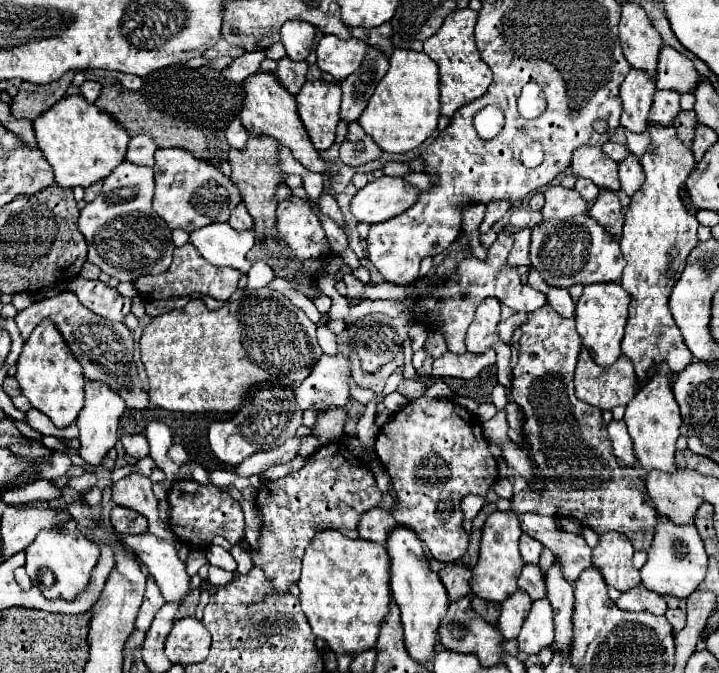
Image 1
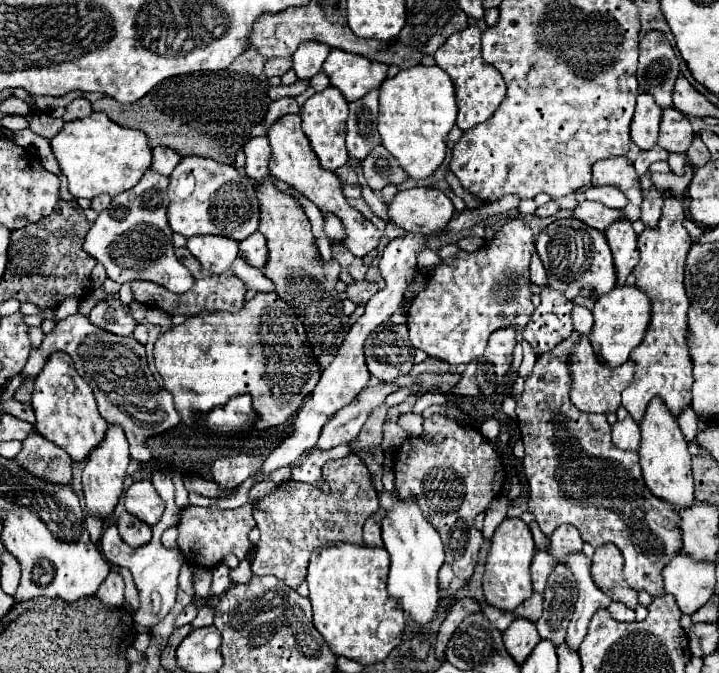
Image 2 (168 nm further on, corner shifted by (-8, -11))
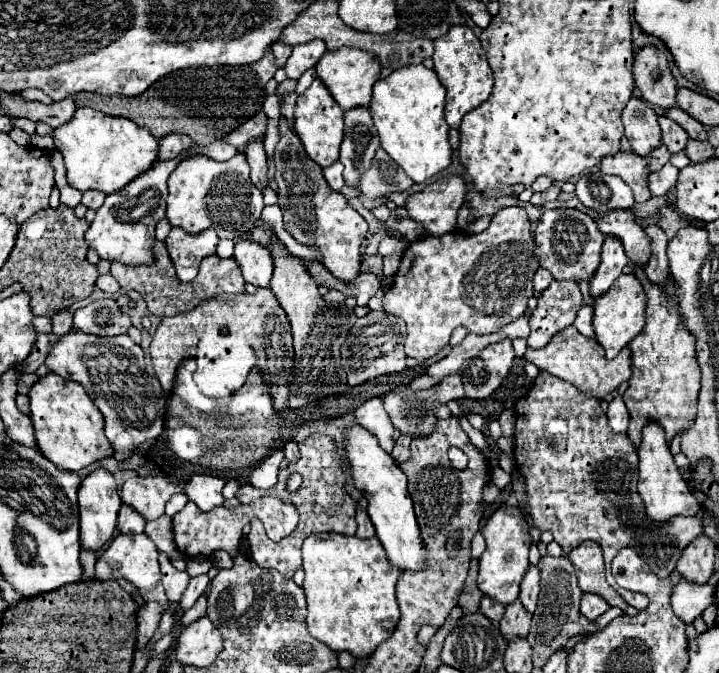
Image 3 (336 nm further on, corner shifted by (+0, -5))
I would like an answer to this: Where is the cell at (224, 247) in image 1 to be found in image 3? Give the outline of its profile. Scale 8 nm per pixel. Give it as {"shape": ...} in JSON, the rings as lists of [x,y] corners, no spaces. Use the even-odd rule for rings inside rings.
{"shape":[[[173,227],[165,239],[165,245],[177,269],[179,281],[191,281],[197,275],[197,267],[201,259],[215,253],[219,245],[219,237],[211,229],[197,235],[189,235],[183,229]]]}

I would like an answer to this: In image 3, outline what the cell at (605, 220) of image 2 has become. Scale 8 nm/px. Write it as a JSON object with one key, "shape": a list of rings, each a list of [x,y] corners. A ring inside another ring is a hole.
{"shape":[[[613,209],[595,219],[599,231],[605,235],[615,235],[623,241],[623,247],[633,259],[633,263],[647,263],[649,261],[649,237],[643,233],[643,227],[635,221],[629,209]]]}

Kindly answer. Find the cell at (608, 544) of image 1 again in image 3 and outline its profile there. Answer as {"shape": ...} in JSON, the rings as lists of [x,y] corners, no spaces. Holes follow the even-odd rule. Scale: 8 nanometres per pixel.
{"shape":[[[585,541],[569,555],[569,561],[575,565],[579,587],[585,593],[601,595],[611,607],[627,609],[627,601],[605,581],[605,561],[603,551],[595,541]]]}

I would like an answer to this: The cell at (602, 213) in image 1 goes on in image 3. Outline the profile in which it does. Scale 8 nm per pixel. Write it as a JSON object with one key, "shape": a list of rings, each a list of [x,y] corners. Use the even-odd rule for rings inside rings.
{"shape":[[[607,235],[601,249],[601,265],[591,279],[591,295],[599,297],[605,293],[611,283],[623,273],[623,267],[629,263],[629,257],[623,249],[623,243],[617,237]]]}

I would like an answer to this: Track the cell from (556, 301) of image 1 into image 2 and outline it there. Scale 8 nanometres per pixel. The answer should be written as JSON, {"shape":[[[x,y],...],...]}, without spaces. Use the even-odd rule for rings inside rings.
{"shape":[[[575,305],[573,323],[575,323],[575,331],[579,331],[581,335],[589,335],[591,329],[593,329],[593,315],[591,315],[591,311],[581,307],[581,305]]]}

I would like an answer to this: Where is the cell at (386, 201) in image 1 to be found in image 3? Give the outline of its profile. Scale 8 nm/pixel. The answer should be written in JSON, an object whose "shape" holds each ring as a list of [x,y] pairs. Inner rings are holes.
{"shape":[[[445,177],[445,181],[435,181],[431,185],[427,185],[423,191],[413,193],[405,199],[405,209],[409,219],[421,223],[425,227],[427,233],[431,235],[445,235],[449,231],[455,231],[457,225],[457,209],[463,205],[467,187],[463,183],[461,177]]]}

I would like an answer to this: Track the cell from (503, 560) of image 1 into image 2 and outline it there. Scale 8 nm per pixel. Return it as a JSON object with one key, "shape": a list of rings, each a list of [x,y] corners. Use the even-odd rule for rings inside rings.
{"shape":[[[505,519],[491,541],[491,551],[485,563],[485,575],[483,575],[483,593],[489,605],[499,607],[503,611],[513,611],[519,603],[531,597],[531,577],[529,577],[529,565],[535,555],[533,535],[529,525],[525,525],[521,519]]]}

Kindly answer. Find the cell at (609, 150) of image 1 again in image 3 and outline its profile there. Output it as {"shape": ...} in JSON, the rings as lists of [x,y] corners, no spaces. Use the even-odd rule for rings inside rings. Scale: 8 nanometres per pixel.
{"shape":[[[661,143],[659,149],[653,149],[653,151],[645,157],[645,159],[647,159],[647,169],[649,169],[649,171],[659,171],[659,169],[669,161],[669,157],[671,157],[669,149]]]}

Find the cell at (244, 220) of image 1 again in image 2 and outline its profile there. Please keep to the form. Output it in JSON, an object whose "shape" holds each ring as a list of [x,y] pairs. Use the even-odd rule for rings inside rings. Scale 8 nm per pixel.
{"shape":[[[259,231],[239,243],[239,257],[243,257],[255,269],[263,269],[265,267],[267,253],[269,251],[267,251],[265,237]]]}

